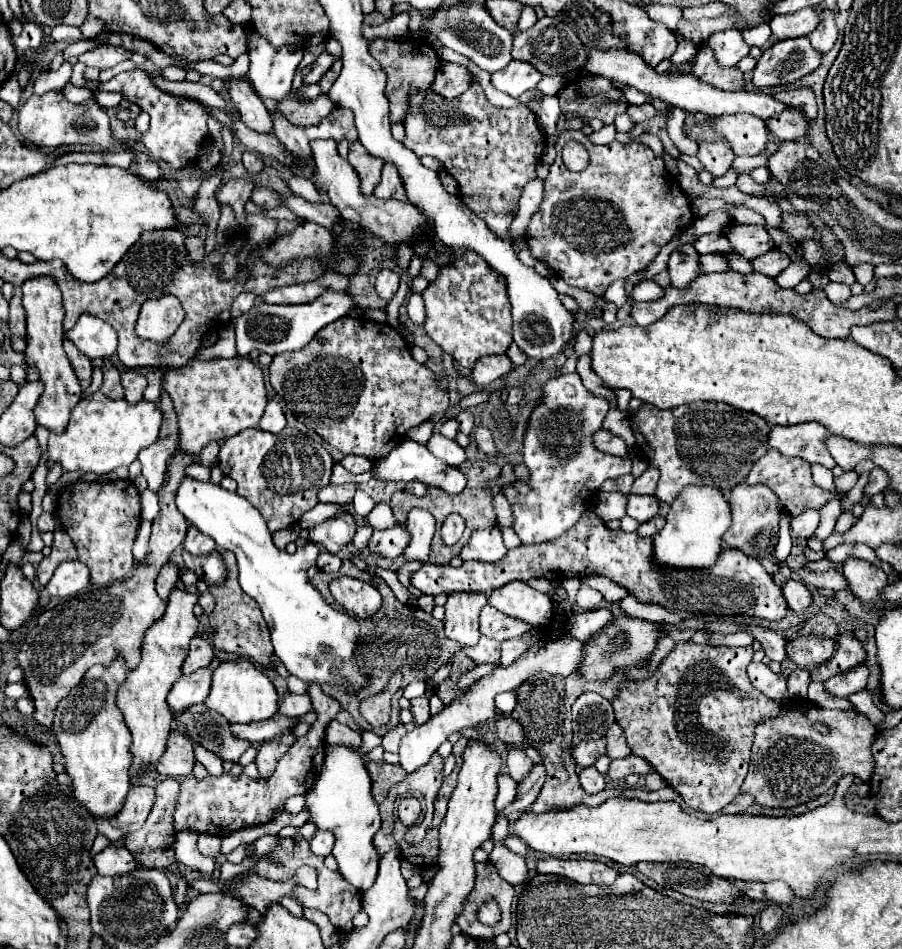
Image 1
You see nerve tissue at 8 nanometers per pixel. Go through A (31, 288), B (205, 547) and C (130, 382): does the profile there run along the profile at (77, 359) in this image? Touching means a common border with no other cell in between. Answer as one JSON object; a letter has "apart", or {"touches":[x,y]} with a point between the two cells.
{"A":{"touches":[71,365]},"B":"apart","C":"apart"}

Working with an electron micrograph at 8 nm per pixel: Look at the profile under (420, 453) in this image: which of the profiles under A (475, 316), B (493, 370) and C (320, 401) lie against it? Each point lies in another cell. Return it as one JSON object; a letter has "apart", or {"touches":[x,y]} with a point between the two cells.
{"A":"apart","B":"apart","C":{"touches":[391,450]}}

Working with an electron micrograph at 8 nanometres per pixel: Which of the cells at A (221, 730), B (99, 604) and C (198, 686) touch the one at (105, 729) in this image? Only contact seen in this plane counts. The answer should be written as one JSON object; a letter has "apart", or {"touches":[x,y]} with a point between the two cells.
{"A":"apart","B":{"touches":[82,680]},"C":"apart"}

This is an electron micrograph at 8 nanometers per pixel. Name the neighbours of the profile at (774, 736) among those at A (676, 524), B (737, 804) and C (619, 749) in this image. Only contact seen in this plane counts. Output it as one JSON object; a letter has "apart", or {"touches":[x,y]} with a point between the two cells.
{"A":"apart","B":{"touches":[750,795]},"C":"apart"}

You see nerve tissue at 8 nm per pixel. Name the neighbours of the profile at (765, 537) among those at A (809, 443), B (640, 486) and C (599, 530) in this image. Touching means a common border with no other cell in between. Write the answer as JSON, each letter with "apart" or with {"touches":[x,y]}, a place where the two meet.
{"A":"apart","B":"apart","C":{"touches":[743,552]}}

